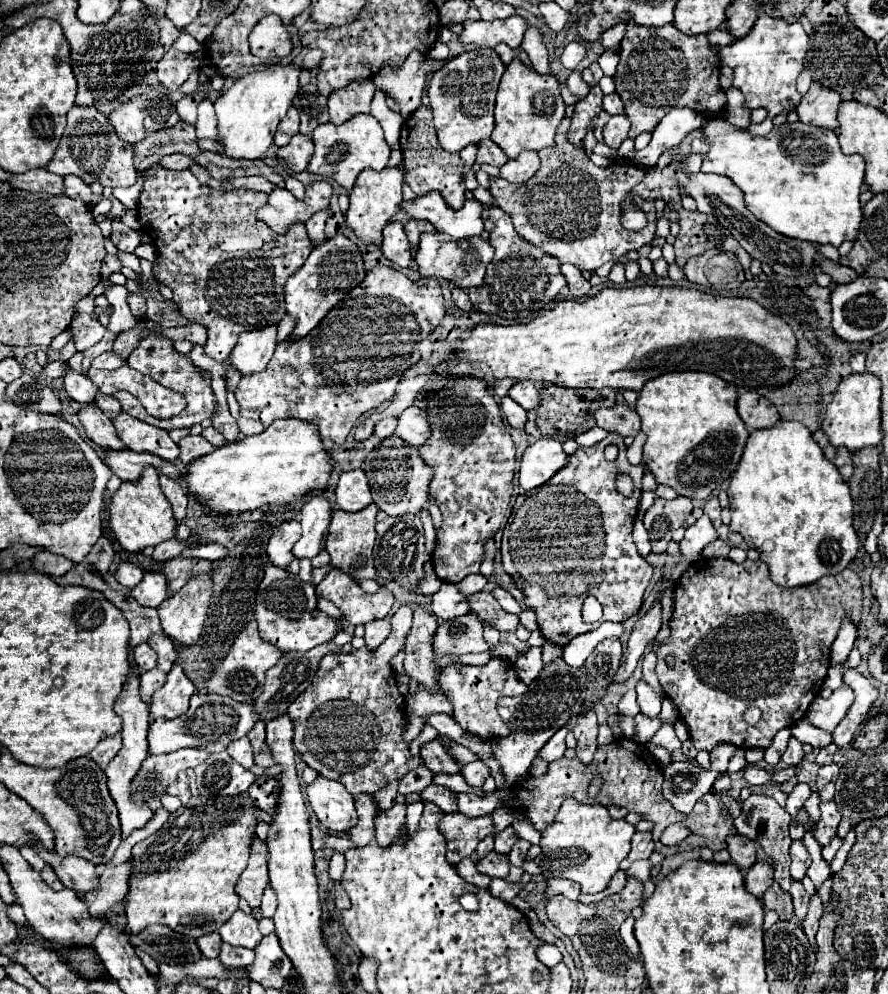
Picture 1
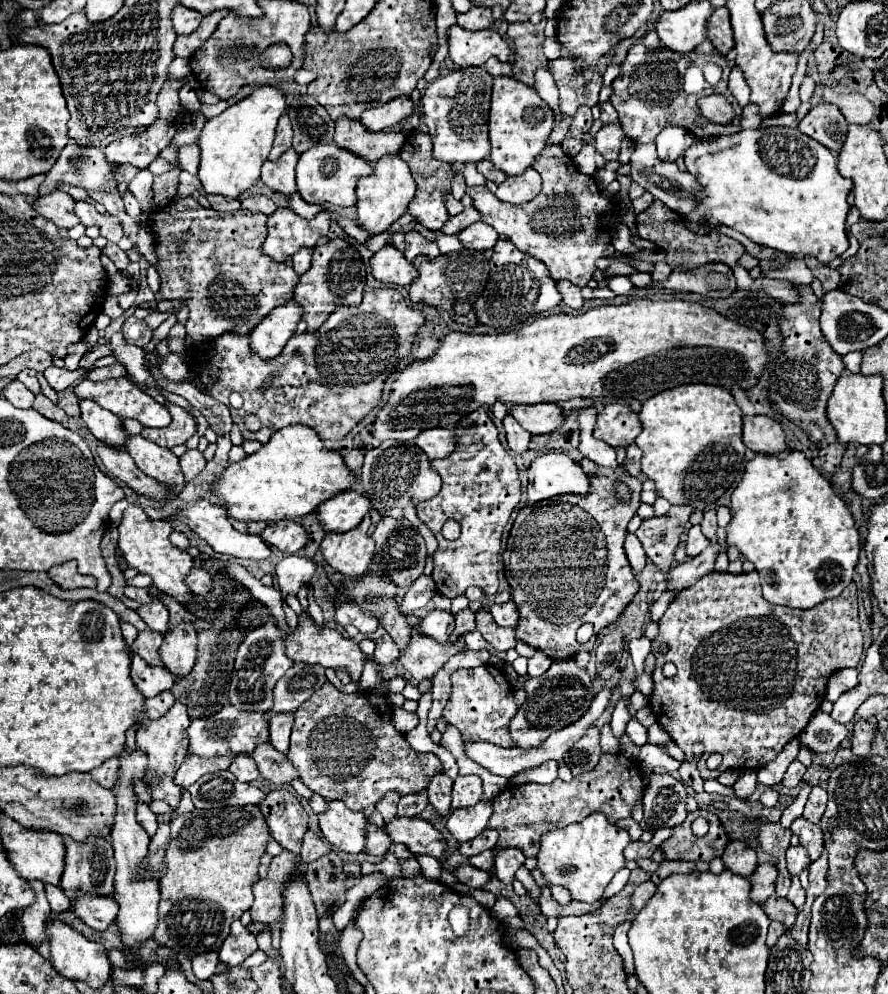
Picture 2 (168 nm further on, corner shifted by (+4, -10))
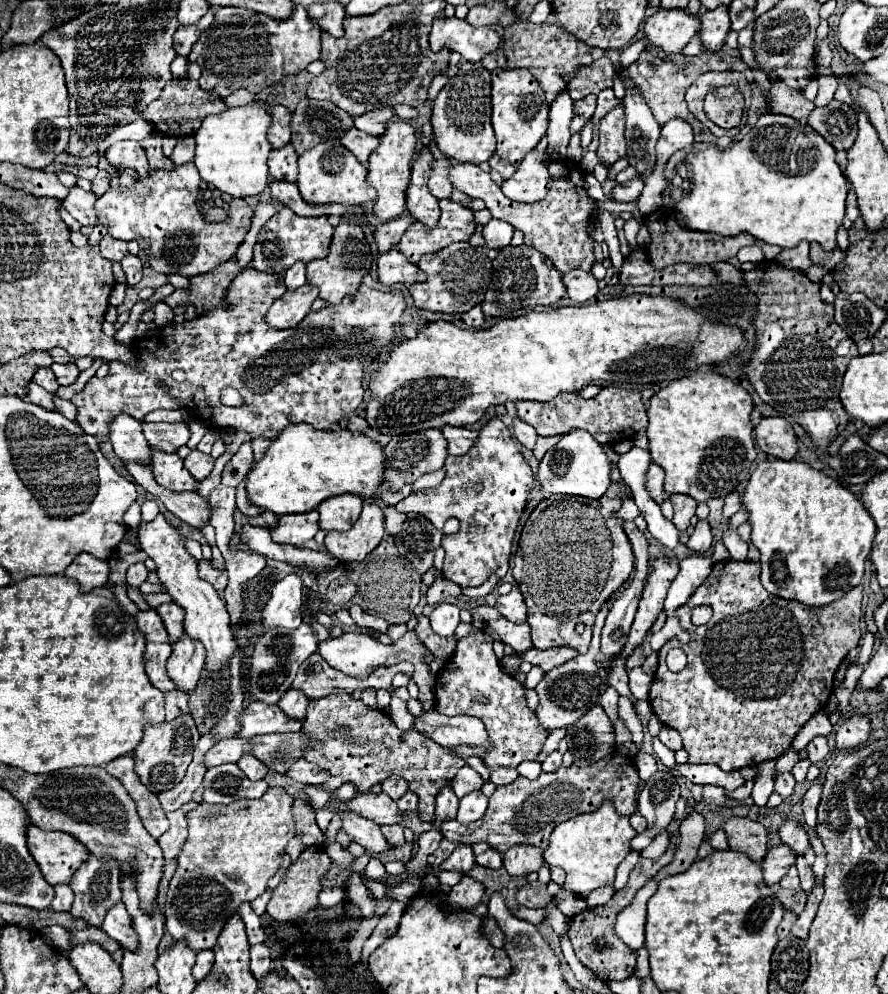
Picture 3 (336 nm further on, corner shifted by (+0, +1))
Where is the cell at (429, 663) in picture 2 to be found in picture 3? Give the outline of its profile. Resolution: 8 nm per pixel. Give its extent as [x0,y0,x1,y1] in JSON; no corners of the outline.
[319,630,435,710]

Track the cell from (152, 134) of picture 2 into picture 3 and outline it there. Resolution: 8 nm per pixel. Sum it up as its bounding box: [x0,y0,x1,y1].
[103,140,149,182]

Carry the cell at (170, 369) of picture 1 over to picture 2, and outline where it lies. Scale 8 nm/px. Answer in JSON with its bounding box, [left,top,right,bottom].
[141,401,197,449]

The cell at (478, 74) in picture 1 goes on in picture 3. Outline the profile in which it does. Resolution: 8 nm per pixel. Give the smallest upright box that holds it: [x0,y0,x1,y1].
[431,68,495,164]

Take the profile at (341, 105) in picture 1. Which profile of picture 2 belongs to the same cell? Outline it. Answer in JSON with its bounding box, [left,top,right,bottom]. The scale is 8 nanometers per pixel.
[335,117,405,163]

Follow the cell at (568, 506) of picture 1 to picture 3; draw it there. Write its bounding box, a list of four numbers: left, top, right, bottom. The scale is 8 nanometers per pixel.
[511,482,635,654]

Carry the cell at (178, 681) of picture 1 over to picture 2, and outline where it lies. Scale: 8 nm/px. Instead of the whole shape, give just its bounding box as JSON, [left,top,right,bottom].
[137,701,189,809]

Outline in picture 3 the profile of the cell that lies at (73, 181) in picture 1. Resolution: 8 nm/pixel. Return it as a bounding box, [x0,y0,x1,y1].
[97,162,253,278]

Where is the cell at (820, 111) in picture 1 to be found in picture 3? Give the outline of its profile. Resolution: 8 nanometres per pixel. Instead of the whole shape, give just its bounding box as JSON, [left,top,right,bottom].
[807,100,857,150]

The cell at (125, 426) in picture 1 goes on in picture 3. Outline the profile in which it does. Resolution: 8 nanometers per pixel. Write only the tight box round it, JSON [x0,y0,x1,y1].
[151,450,195,492]

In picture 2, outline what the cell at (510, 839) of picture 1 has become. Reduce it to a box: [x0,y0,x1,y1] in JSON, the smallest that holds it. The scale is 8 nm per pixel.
[495,847,525,883]

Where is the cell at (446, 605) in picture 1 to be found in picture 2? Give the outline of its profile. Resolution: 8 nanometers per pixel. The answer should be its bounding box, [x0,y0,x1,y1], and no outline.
[421,609,455,641]

